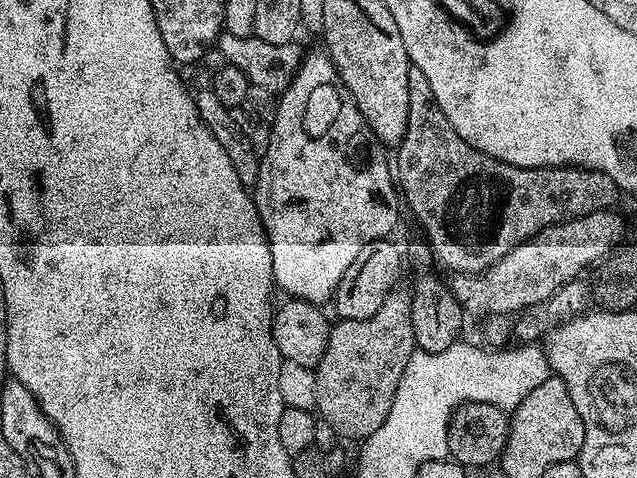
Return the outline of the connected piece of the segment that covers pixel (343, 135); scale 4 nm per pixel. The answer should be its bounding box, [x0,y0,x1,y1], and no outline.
[252,50,400,305]

